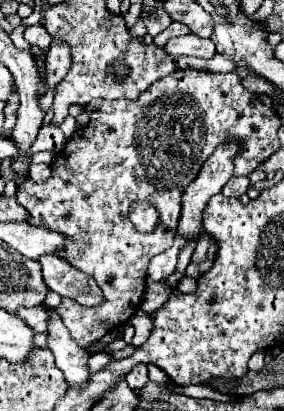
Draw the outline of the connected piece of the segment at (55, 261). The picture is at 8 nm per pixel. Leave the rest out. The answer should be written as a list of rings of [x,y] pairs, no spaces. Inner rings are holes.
[[[46,254],[38,262],[42,264],[44,284],[60,296],[68,296],[84,307],[96,306],[104,300],[94,278],[72,268],[64,258]]]

